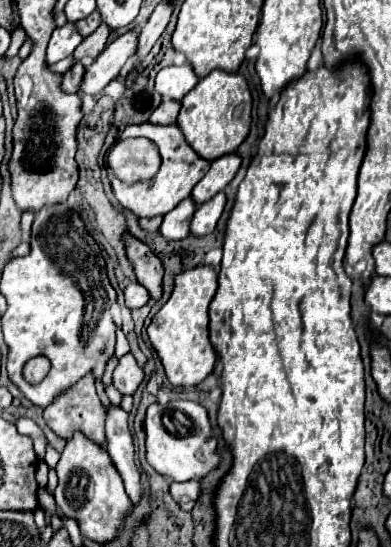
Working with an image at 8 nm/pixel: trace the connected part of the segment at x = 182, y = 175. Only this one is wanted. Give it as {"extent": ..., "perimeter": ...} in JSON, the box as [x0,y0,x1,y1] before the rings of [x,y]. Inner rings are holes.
{"extent":[110,123,210,217],"perimeter":[[[144,123],[144,137],[154,139],[158,149],[160,149],[160,153],[162,153],[162,165],[160,165],[158,175],[150,183],[136,183],[136,185],[124,185],[122,181],[112,177],[110,185],[112,185],[114,197],[118,199],[118,203],[124,209],[128,209],[130,213],[134,213],[136,217],[158,217],[158,215],[166,215],[182,199],[190,197],[190,191],[194,189],[194,185],[210,169],[210,163],[196,155],[196,151],[186,143],[186,139],[184,139],[182,131],[178,129],[178,125]]]}

